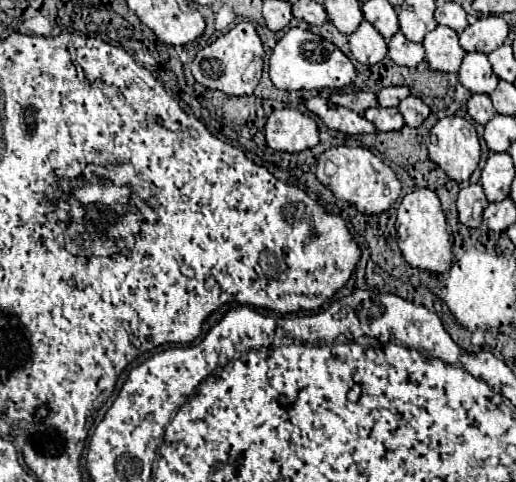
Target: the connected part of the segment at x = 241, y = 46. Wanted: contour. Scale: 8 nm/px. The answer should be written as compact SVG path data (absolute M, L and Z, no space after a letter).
M241 20L227 34L219 36L215 42L211 42L201 52L197 52L195 60L191 62L191 72L193 72L195 80L207 88L221 90L231 96L253 94L255 86L261 80L263 54L265 54L265 50L263 50L261 38L255 32L255 26L247 20Z

